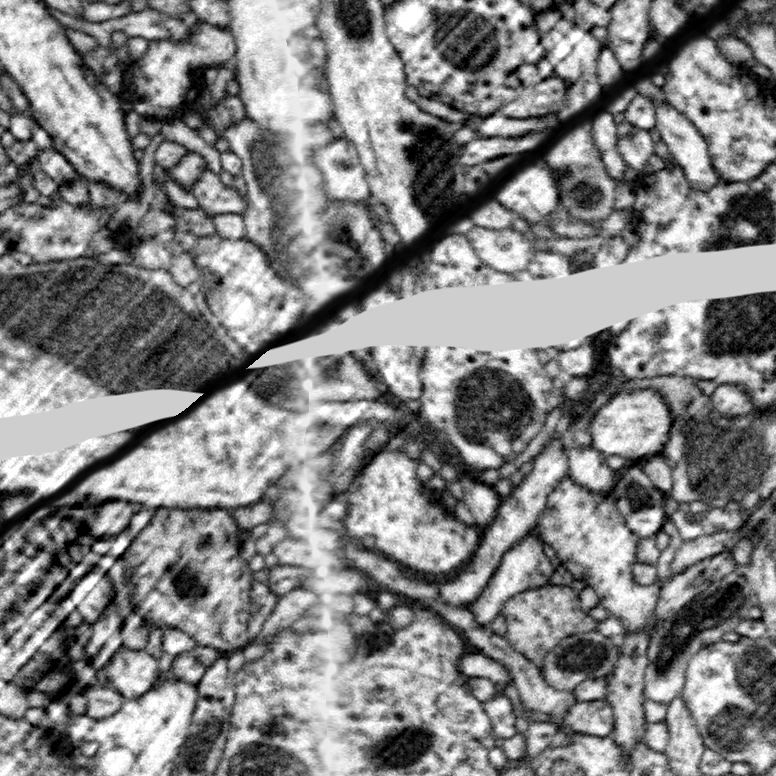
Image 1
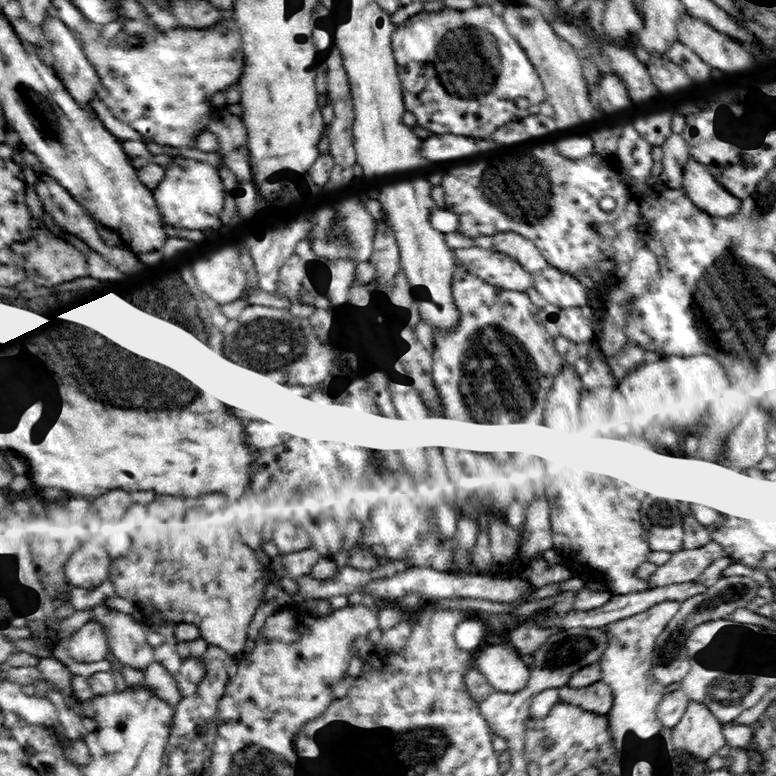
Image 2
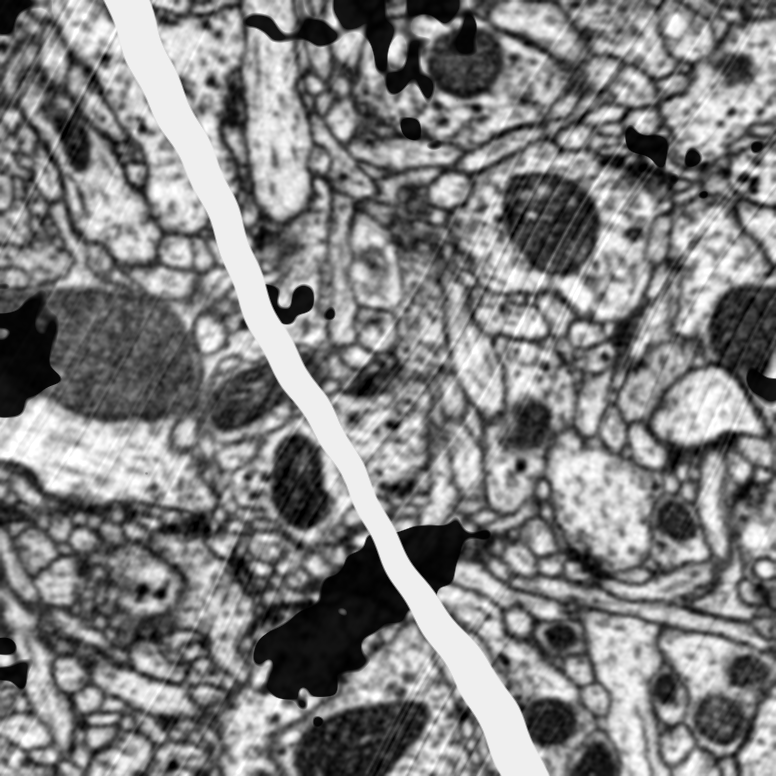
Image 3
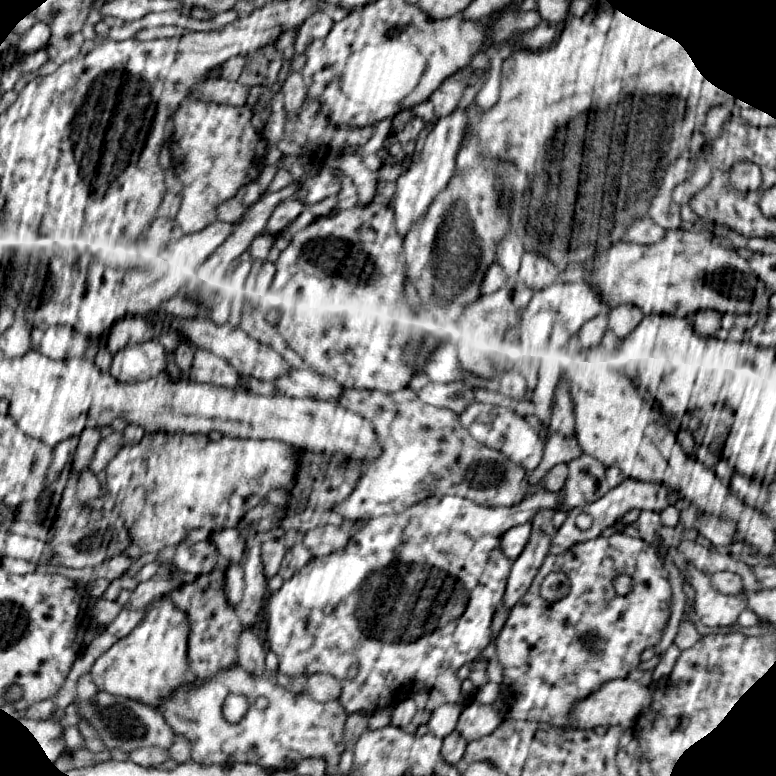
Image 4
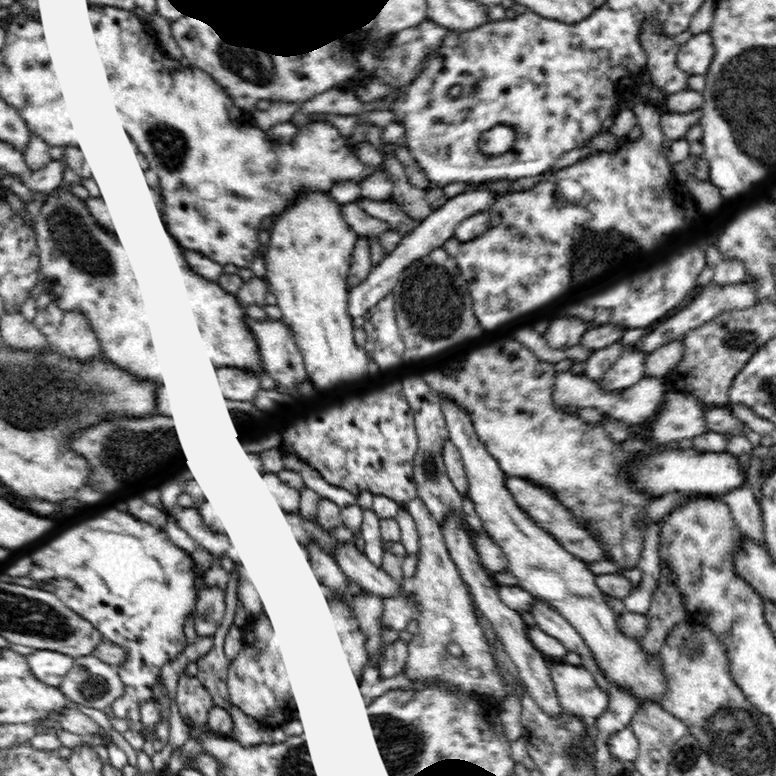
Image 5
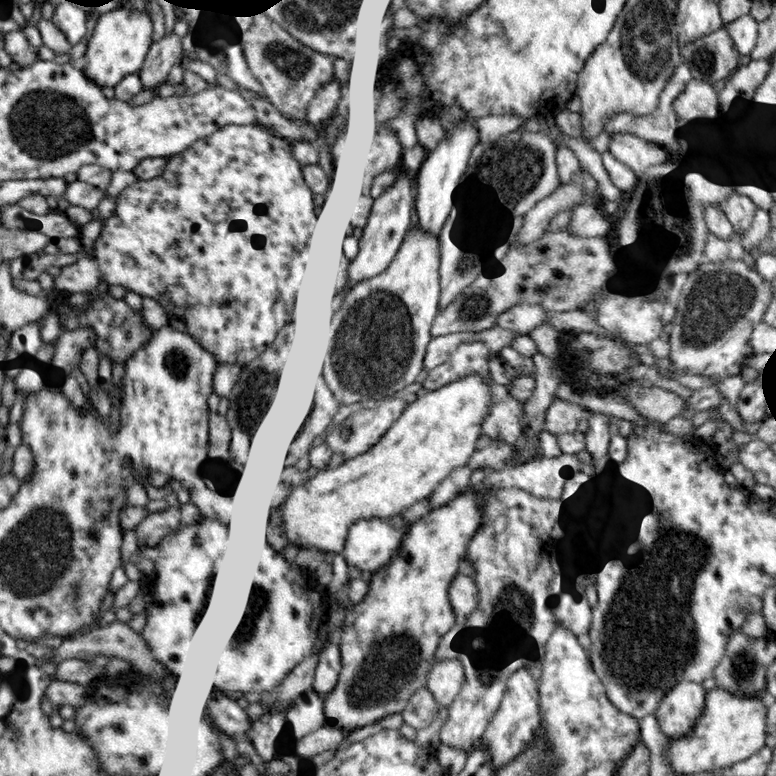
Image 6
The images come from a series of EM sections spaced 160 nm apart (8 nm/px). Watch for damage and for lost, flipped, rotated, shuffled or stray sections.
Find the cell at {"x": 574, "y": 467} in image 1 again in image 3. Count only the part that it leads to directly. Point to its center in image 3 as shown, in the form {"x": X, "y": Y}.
{"x": 613, "y": 430}

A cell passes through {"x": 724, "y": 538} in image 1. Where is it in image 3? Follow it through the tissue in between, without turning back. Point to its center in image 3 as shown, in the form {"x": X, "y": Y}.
{"x": 667, "y": 587}

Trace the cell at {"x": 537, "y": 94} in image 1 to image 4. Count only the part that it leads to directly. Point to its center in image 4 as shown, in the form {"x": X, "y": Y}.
{"x": 523, "y": 569}

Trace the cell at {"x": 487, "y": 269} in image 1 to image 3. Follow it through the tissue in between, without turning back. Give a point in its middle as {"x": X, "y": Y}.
{"x": 541, "y": 397}

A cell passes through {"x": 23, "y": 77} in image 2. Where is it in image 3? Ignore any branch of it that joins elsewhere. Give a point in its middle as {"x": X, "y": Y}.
{"x": 104, "y": 207}

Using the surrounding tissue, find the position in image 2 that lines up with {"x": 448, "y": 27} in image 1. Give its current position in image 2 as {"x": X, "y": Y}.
{"x": 449, "y": 44}

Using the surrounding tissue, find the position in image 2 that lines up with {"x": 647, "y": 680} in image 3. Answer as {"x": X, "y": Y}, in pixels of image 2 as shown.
{"x": 645, "y": 671}

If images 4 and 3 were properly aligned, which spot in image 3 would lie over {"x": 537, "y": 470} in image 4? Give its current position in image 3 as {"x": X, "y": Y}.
{"x": 376, "y": 231}

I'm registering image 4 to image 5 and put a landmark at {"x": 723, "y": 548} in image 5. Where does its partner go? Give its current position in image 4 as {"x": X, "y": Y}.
{"x": 67, "y": 542}

